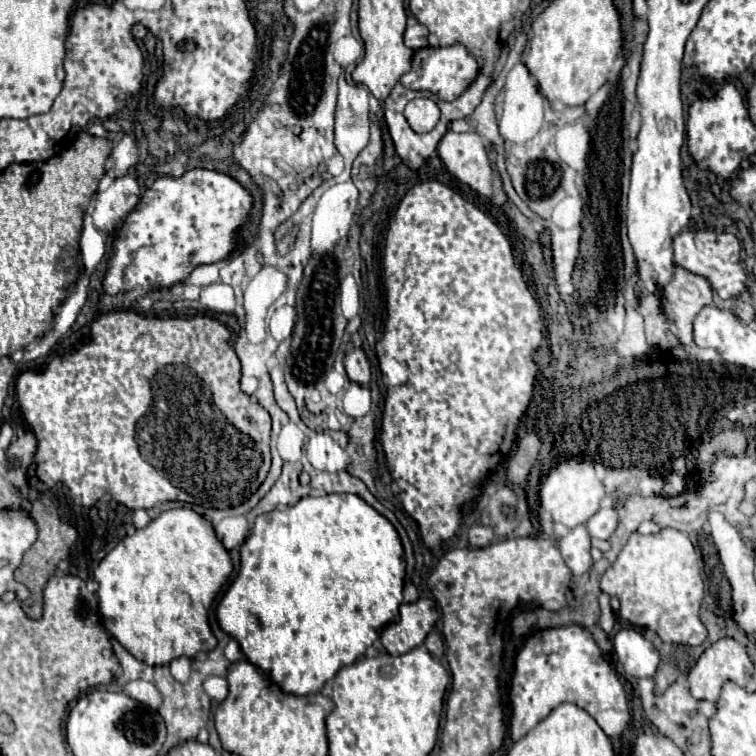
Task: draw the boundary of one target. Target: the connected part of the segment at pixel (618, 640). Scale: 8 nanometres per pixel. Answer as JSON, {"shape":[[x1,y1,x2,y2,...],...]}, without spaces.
{"shape":[[622,628,614,636,614,652,624,672,636,678,654,676,658,666,658,652,650,640,646,640,634,628]]}

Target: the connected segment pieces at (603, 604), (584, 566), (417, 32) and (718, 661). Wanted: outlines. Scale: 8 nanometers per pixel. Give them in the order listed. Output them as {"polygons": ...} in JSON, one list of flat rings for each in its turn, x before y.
{"polygons":[[[600,594,600,618,598,618,598,626,608,634,608,630,614,628,614,612,612,612,612,606,610,606,610,600,608,600,608,594]],[[576,526,568,530,568,534,558,540,558,548,562,552,566,566,572,570,574,576,582,576,584,572,590,570,592,558,590,558,590,536,586,532,586,526]],[[420,23,408,25,404,32,404,44,412,50,420,50,428,46,428,30]],[[722,638,718,642,714,642,712,646,708,646,704,650,704,654,698,658,698,662,692,666,692,670,688,672,688,684,690,684,690,694,696,700,710,700,716,702,720,696,720,688,726,680,732,680,740,686,746,686,750,674,754,672,752,660,748,658,748,652,744,648,744,644,736,642,734,638]]]}

